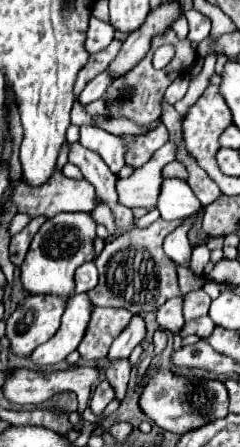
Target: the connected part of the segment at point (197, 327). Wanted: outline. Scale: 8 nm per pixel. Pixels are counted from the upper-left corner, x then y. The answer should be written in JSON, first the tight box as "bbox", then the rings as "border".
{"bbox":[179,316,215,338],"border":[[[201,316],[201,318],[195,318],[195,320],[185,322],[185,326],[181,328],[179,336],[185,338],[185,336],[189,336],[189,334],[195,334],[195,336],[199,336],[199,338],[207,338],[213,330],[215,330],[215,322],[213,322],[209,316]]]}

